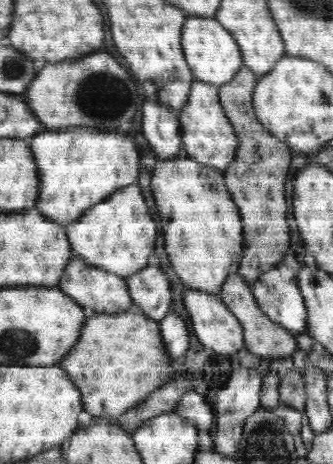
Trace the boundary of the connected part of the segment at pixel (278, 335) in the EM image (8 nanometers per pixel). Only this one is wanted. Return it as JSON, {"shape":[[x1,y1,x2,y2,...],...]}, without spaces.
{"shape":[[230,274,217,295,229,307,230,312,241,321,244,329,244,348,249,352,264,358,286,358,299,349,294,335,262,312,262,308,254,299,253,288,238,274]]}

